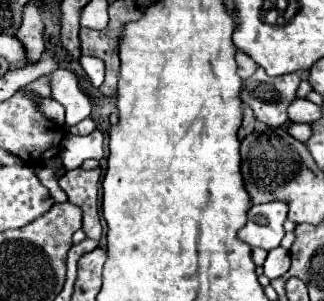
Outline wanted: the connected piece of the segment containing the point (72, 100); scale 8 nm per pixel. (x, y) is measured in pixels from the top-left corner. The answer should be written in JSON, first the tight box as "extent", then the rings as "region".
{"extent":[50,70,92,126],"region":[[[54,70],[50,76],[50,86],[52,86],[52,98],[62,102],[66,108],[66,124],[74,126],[80,120],[88,118],[92,112],[92,102],[90,98],[80,90],[76,76],[70,70]]]}

